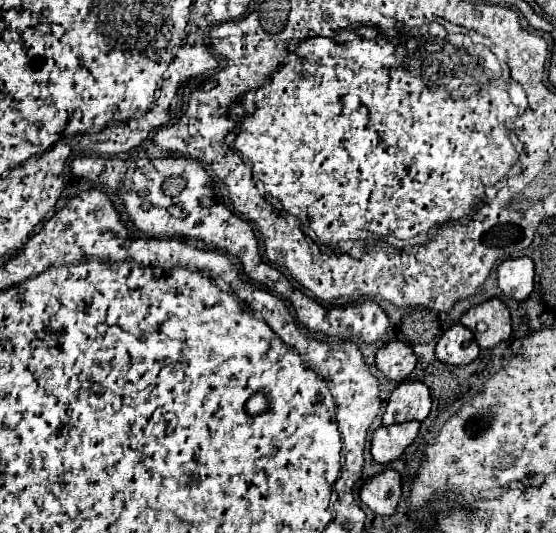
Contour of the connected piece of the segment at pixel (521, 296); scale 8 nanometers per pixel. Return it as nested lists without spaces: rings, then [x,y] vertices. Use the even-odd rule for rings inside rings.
[[[530,257],[506,259],[498,265],[498,285],[504,295],[524,301],[534,289],[534,263]]]

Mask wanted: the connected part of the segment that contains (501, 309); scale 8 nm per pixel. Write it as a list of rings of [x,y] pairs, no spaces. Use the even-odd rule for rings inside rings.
[[[496,297],[470,307],[462,315],[462,323],[474,333],[474,337],[482,349],[494,347],[494,345],[506,341],[512,333],[510,311],[504,305],[504,301],[500,301]]]

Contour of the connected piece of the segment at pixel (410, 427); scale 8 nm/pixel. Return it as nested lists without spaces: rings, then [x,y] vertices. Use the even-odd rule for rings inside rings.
[[[406,421],[388,427],[380,425],[372,435],[372,457],[378,463],[394,461],[414,441],[418,429],[420,429],[418,421]]]

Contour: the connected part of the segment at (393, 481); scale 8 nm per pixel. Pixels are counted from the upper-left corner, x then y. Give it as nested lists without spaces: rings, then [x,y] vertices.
[[[384,469],[376,475],[372,475],[362,487],[360,487],[360,501],[368,505],[378,515],[392,515],[396,511],[396,505],[400,501],[402,487],[400,487],[400,475],[394,469]]]

